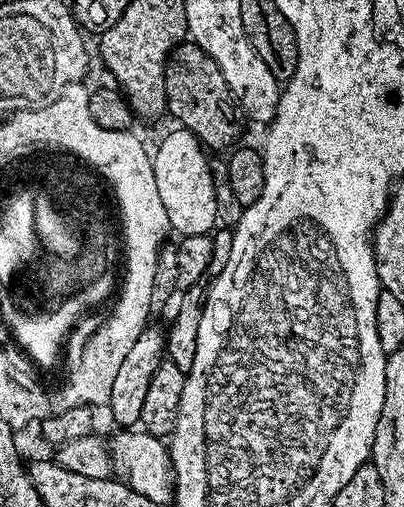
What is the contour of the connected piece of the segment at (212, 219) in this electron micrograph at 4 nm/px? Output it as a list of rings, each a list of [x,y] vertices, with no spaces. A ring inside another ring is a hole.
[[[186,129],[174,130],[169,132],[160,141],[159,148],[153,151],[151,164],[157,177],[157,193],[161,193],[161,205],[165,205],[172,232],[179,231],[180,236],[205,235],[217,223],[217,202],[208,163],[209,155],[193,132]]]

